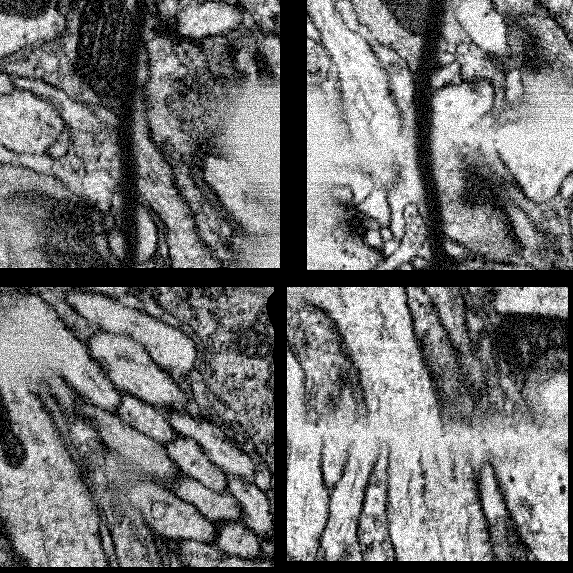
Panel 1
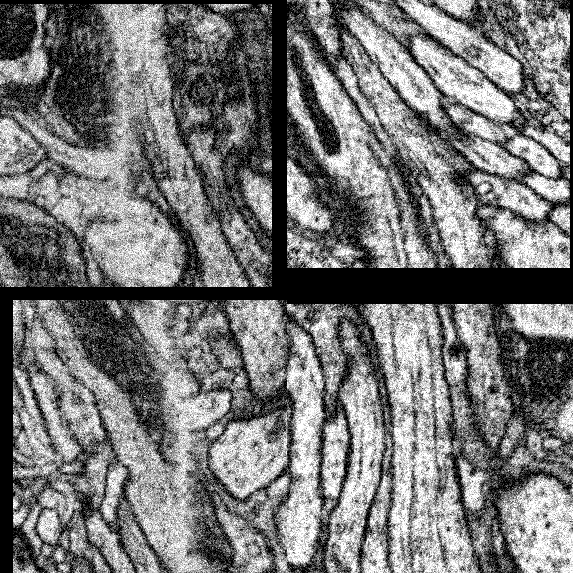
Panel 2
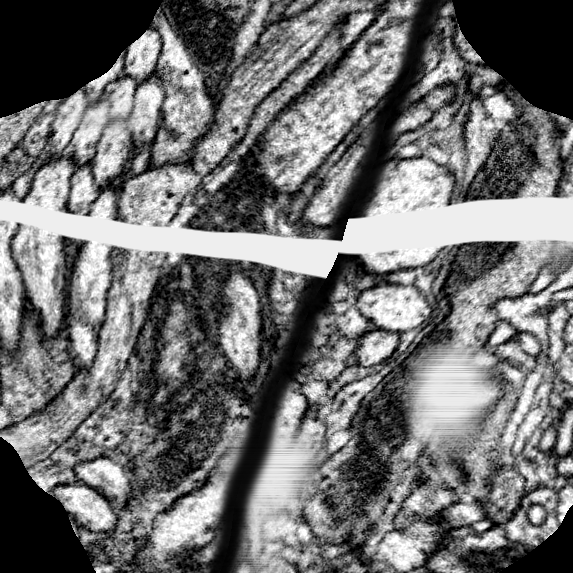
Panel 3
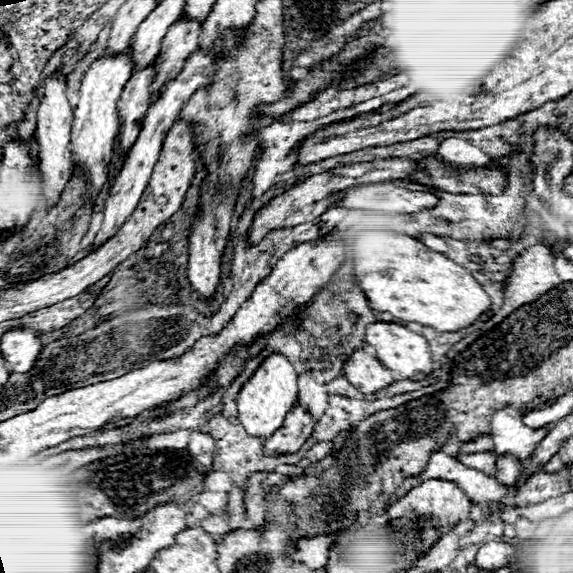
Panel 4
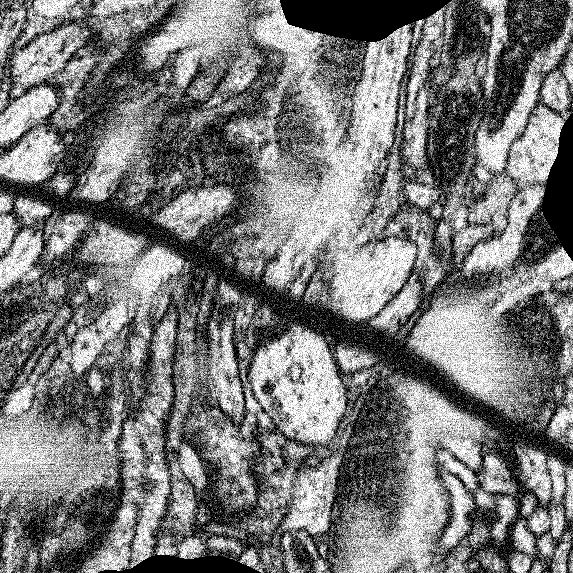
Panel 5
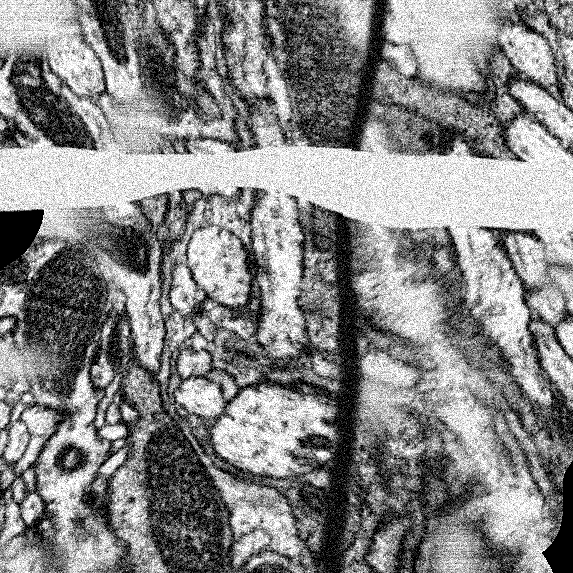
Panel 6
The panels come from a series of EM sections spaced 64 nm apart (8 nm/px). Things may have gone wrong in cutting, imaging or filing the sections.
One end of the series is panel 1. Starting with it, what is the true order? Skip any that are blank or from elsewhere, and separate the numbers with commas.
1, 2, 3, 4, 5, 6

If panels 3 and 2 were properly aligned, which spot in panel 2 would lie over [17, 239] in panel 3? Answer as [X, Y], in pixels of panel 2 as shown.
[500, 87]

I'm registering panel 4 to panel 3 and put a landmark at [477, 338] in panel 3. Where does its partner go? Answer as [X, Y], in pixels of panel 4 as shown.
[465, 439]

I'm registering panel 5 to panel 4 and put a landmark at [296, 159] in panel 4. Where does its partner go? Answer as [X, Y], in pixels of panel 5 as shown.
[179, 284]

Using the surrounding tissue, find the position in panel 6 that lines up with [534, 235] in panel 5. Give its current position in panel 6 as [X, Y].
[78, 136]

